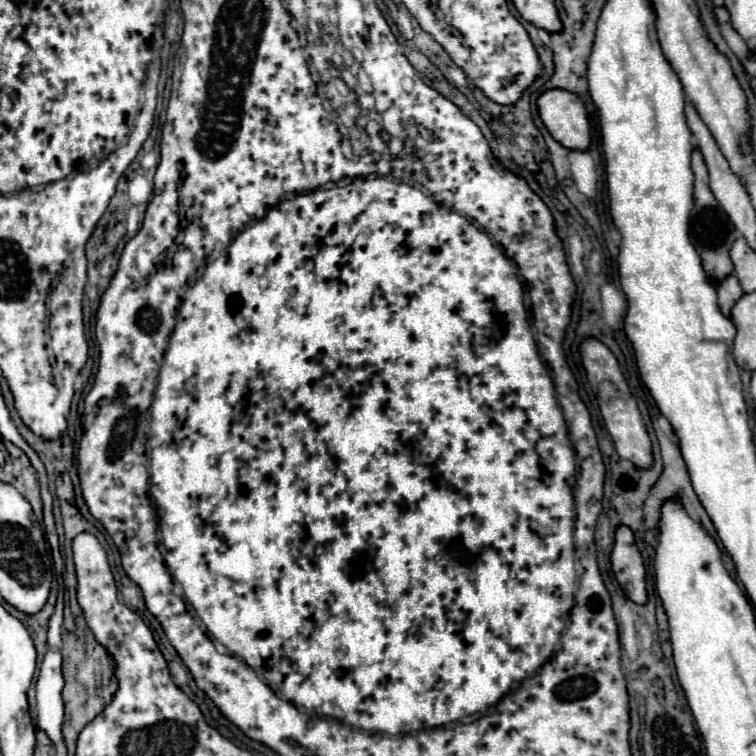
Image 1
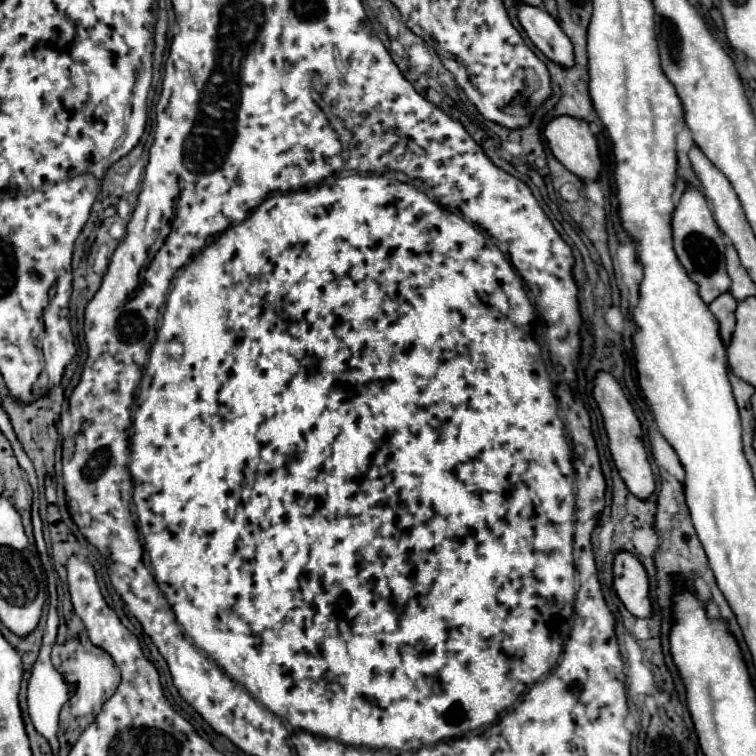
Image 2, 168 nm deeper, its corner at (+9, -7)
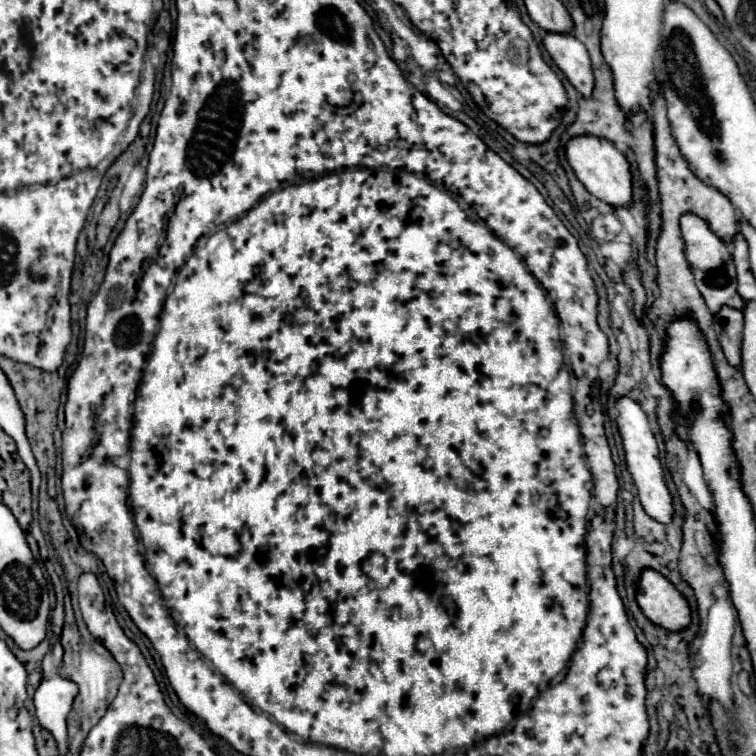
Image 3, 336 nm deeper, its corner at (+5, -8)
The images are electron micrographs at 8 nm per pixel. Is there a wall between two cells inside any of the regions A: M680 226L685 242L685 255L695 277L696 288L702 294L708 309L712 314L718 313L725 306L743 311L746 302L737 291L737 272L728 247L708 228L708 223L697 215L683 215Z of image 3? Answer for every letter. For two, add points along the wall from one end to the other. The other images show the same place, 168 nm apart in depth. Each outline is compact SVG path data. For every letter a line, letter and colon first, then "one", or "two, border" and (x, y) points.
A: one

